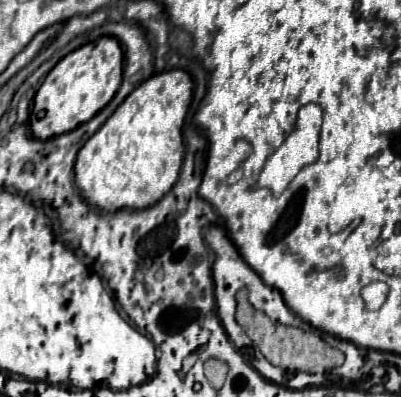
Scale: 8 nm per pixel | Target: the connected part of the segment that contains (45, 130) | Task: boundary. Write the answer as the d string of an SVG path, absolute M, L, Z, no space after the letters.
M103 36L95 42L83 44L81 48L69 52L55 68L47 74L35 96L33 116L39 110L45 110L45 118L35 118L29 122L29 128L35 138L47 140L51 136L75 130L77 126L91 120L117 92L123 78L123 50L117 38Z

